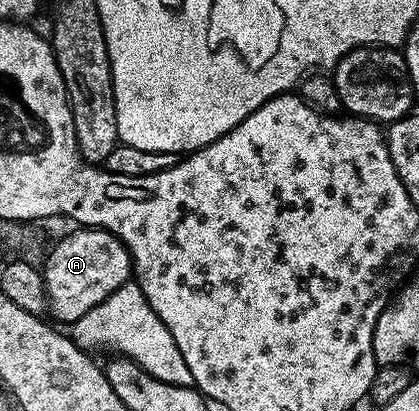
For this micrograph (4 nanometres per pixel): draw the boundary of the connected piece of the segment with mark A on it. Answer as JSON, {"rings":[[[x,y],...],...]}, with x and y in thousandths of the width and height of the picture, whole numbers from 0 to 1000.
{"rings":[[[186,552],[174,562],[131,591],[129,608],[110,625],[110,645],[98,647],[115,762],[131,771],[131,783],[172,786],[191,776],[191,766],[220,757],[229,737],[315,674],[310,616],[277,569],[241,552]]]}

